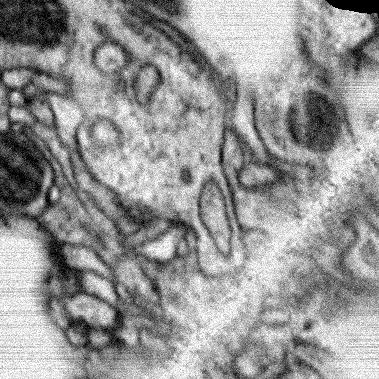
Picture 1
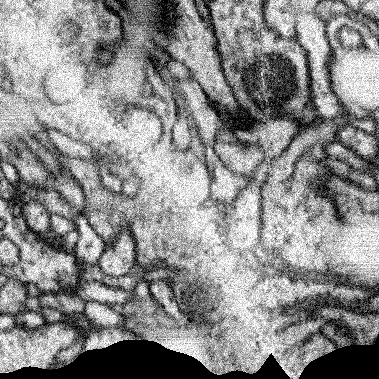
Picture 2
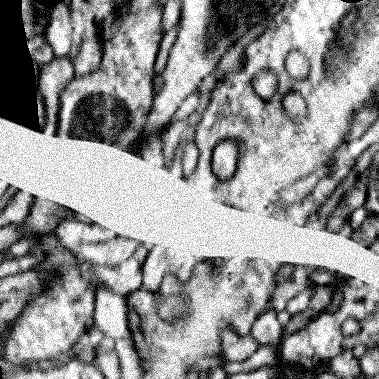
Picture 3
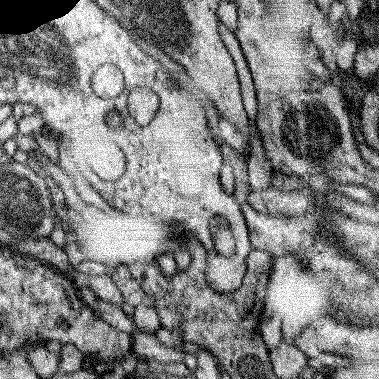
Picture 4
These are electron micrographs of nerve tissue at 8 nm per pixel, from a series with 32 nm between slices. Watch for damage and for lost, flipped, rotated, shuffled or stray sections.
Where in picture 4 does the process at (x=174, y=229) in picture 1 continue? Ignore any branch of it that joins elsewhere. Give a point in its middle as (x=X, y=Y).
(x=167, y=263)

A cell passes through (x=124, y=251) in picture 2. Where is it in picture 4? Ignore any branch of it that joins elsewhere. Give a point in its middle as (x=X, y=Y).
(x=172, y=338)

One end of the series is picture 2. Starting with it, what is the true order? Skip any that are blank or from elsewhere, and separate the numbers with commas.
2, 3, 4, 1

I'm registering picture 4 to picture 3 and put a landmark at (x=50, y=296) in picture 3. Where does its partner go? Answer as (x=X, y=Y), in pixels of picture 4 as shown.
(x=344, y=252)

